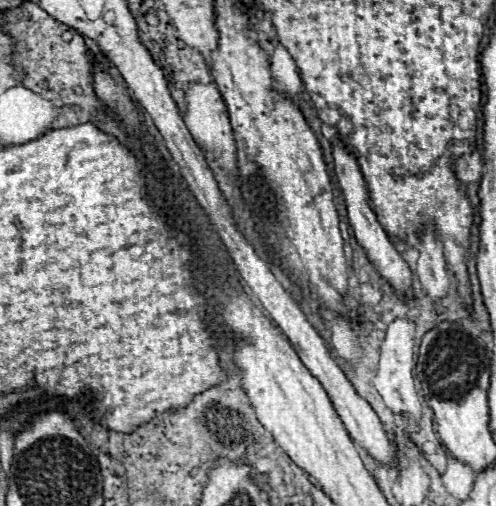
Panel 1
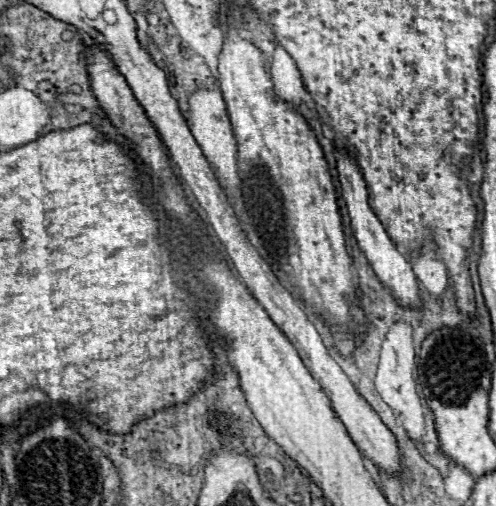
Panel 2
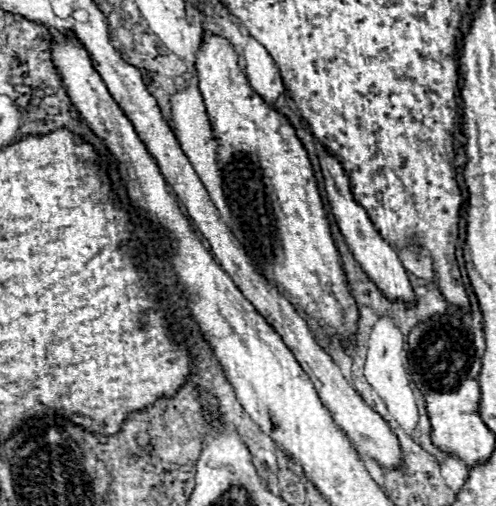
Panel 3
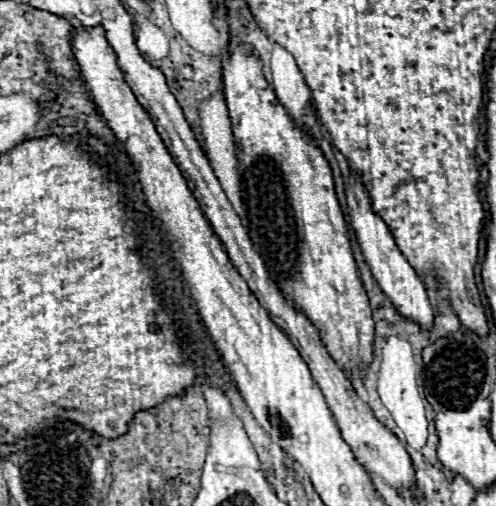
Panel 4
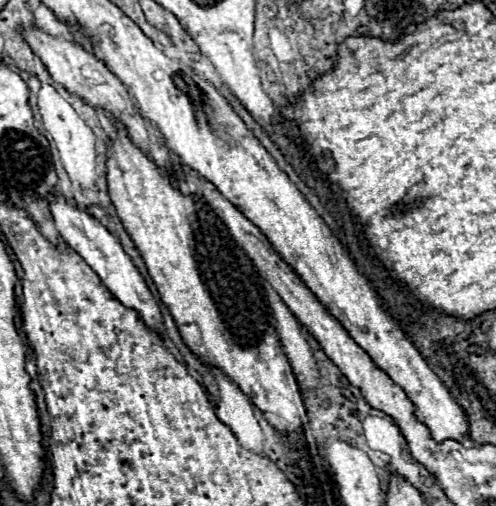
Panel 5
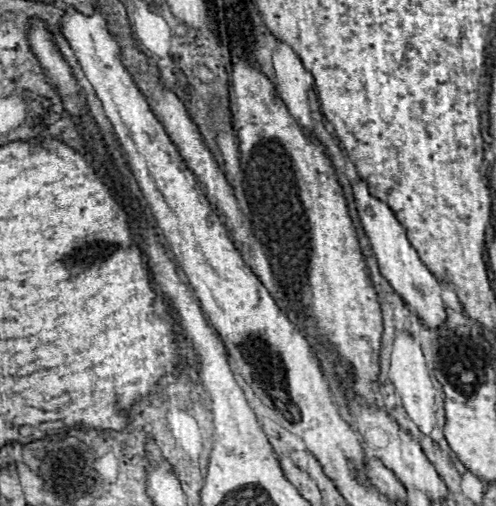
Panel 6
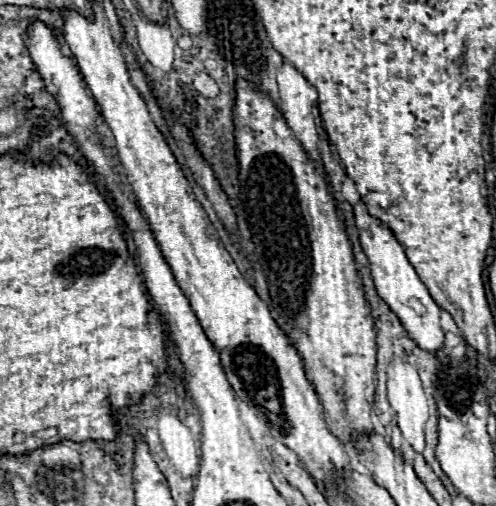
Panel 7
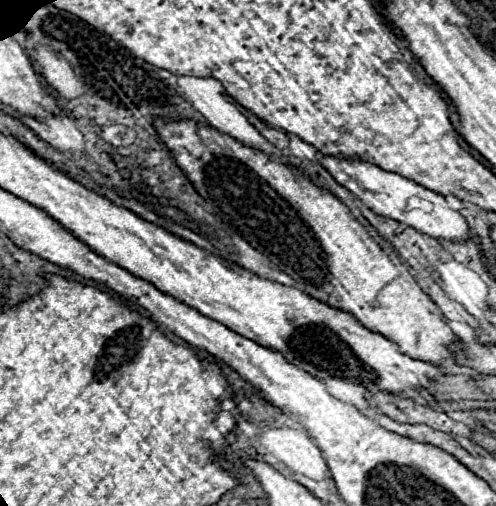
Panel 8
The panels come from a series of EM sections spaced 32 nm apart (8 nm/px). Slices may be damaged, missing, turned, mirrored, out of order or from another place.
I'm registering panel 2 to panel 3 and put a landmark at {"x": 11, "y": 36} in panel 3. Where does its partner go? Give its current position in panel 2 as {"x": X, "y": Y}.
{"x": 37, "y": 32}

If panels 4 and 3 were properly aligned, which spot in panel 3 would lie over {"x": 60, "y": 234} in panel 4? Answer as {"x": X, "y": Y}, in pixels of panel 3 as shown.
{"x": 43, "y": 237}

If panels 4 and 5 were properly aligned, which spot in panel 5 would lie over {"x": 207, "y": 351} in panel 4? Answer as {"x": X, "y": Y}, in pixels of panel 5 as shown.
{"x": 271, "y": 141}

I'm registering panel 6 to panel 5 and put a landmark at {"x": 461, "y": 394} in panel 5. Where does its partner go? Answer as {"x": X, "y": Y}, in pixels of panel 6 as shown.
{"x": 67, "y": 59}

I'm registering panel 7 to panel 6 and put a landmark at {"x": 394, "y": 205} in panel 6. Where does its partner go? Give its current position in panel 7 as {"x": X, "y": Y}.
{"x": 392, "y": 222}

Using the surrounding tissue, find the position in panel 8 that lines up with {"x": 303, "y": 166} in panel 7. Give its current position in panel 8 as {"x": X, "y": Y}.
{"x": 246, "y": 150}

